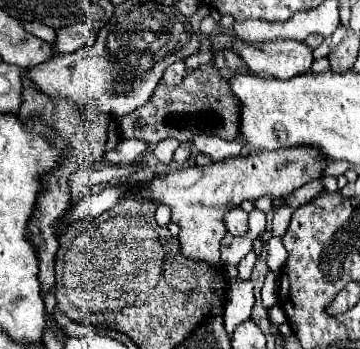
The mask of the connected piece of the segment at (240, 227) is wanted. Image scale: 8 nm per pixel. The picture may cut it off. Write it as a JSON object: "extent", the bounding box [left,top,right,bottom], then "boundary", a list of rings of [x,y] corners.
{"extent":[224,207,248,235],"boundary":[[[234,207],[230,211],[226,211],[224,215],[224,225],[228,229],[228,233],[232,235],[242,235],[248,231],[248,213],[242,211],[240,207]]]}

